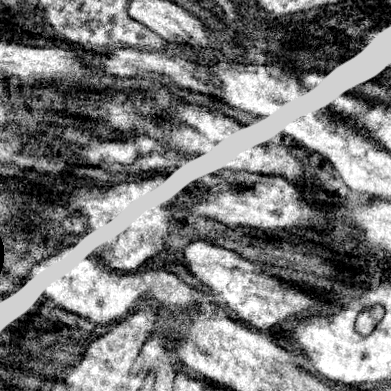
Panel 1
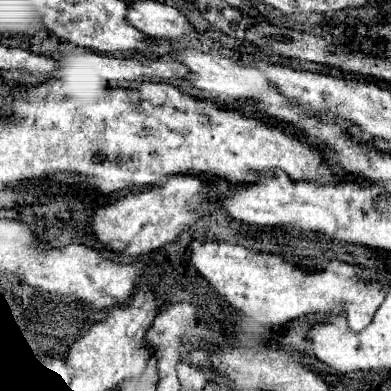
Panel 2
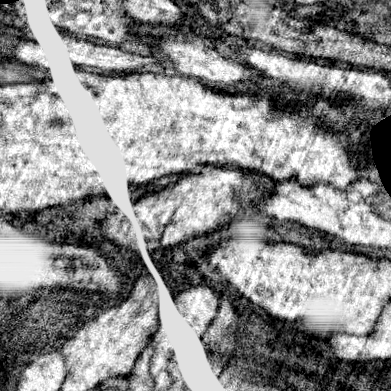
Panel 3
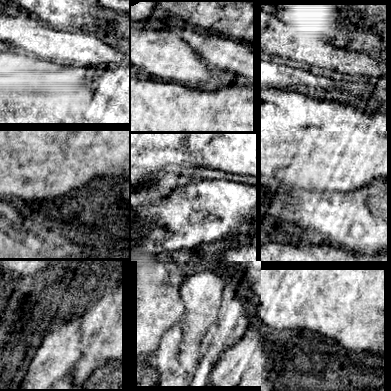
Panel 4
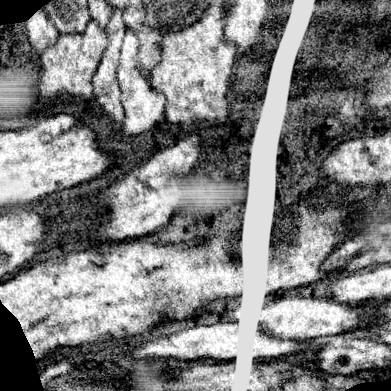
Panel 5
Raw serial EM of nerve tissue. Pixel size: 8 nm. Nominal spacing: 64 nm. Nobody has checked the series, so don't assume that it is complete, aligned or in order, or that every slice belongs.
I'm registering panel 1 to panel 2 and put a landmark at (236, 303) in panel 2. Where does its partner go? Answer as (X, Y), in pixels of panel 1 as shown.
(238, 305)

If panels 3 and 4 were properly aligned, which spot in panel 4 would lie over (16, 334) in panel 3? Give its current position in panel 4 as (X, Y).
(23, 324)

